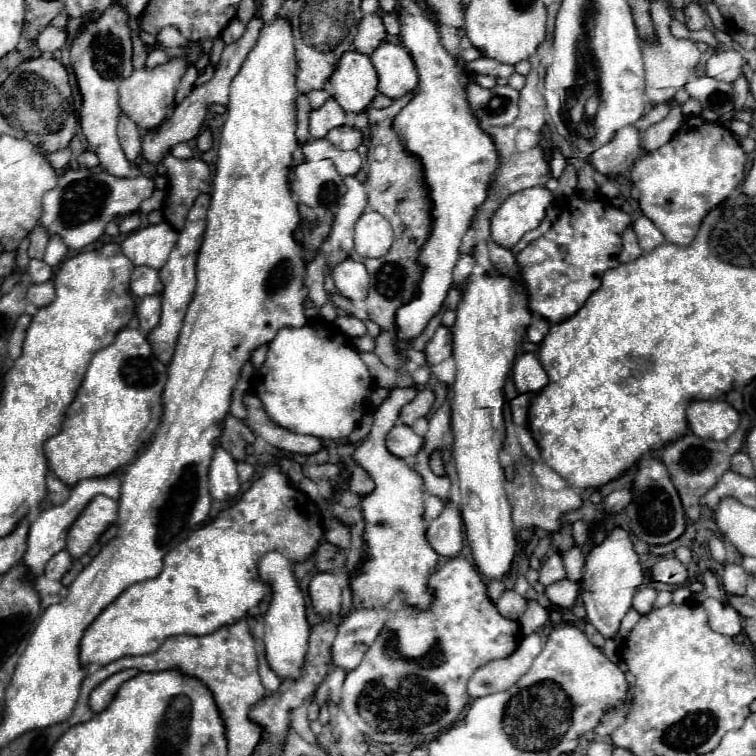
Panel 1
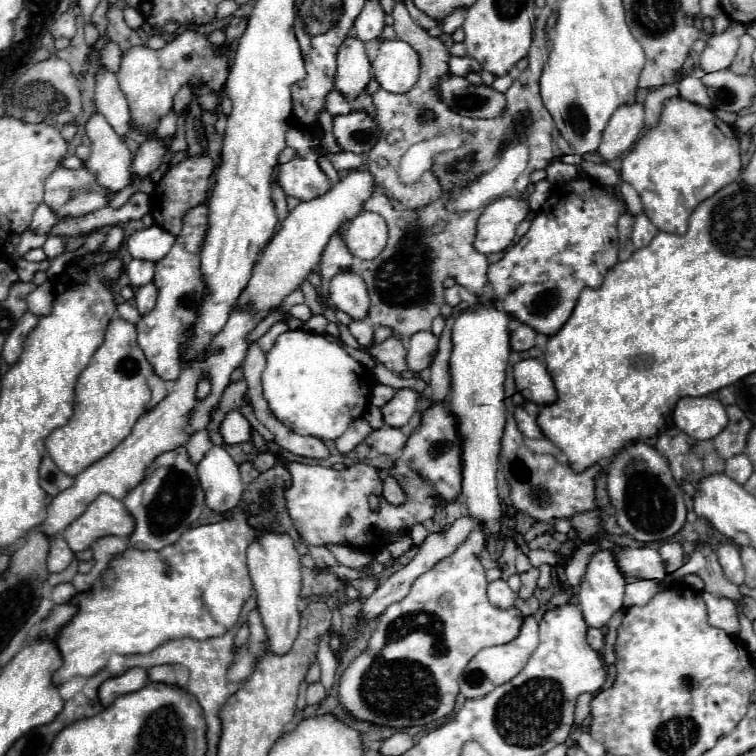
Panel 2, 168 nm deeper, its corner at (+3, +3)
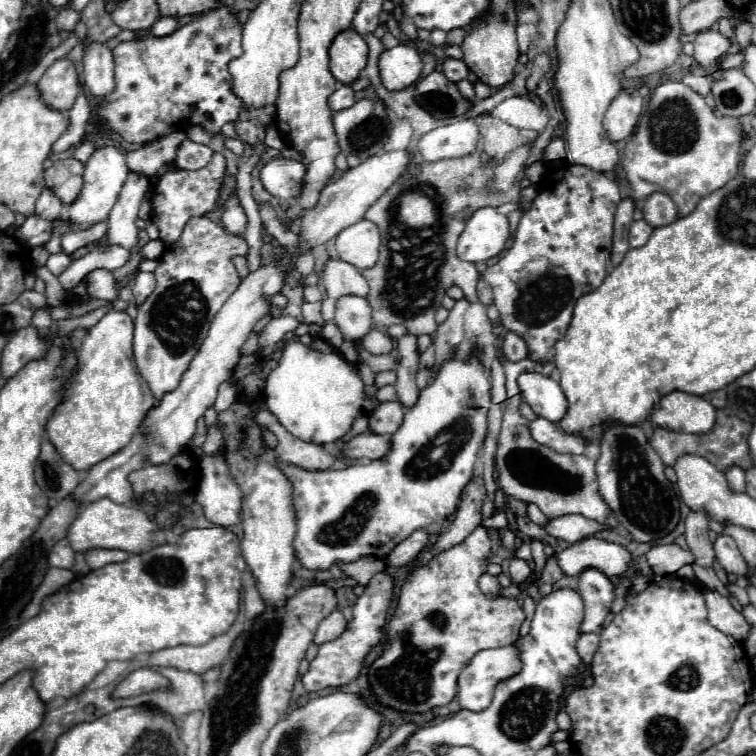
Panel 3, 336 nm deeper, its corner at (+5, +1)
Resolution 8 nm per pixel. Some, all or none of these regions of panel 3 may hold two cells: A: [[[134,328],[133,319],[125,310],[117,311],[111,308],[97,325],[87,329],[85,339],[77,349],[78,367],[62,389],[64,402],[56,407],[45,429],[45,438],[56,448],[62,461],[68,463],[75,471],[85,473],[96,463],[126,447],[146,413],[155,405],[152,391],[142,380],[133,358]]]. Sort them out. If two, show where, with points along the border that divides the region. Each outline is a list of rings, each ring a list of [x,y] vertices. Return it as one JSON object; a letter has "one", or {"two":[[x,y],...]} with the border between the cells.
{"A":"one"}

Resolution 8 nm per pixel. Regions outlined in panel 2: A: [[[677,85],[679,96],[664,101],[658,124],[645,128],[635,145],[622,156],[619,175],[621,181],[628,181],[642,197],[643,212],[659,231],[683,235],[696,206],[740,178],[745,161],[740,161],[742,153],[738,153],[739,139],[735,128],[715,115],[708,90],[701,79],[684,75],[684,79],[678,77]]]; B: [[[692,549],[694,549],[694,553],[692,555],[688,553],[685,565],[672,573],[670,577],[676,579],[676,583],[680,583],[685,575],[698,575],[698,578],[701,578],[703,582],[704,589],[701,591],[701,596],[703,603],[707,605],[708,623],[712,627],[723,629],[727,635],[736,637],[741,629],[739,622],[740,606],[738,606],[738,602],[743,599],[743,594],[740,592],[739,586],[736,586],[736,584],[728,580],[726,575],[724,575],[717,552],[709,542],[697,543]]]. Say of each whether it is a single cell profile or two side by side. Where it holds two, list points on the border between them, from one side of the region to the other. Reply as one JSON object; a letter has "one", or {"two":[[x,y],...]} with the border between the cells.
{"A":{"two":[[679,96],[696,102],[713,109]]},"B":{"two":[[702,590],[718,596],[726,596],[737,603]]}}

